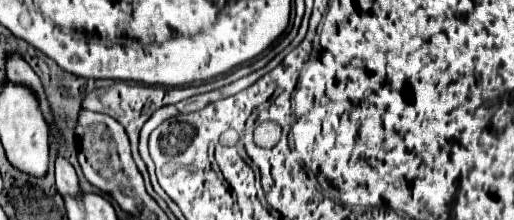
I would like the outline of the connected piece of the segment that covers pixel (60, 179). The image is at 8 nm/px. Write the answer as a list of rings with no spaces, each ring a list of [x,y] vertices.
[[[66,158],[56,160],[56,188],[62,196],[80,196],[80,182],[76,170]]]

